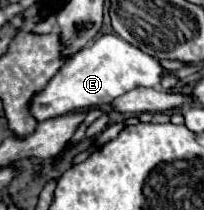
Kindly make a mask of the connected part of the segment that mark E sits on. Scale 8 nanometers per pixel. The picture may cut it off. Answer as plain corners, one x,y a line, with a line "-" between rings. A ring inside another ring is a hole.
103,34
61,66
61,70
49,80
45,90
33,98
31,112
39,122
43,122
69,114
73,110
89,110
109,104
113,98
139,86
155,88
159,86
163,76
165,68
157,58
141,52
117,34

